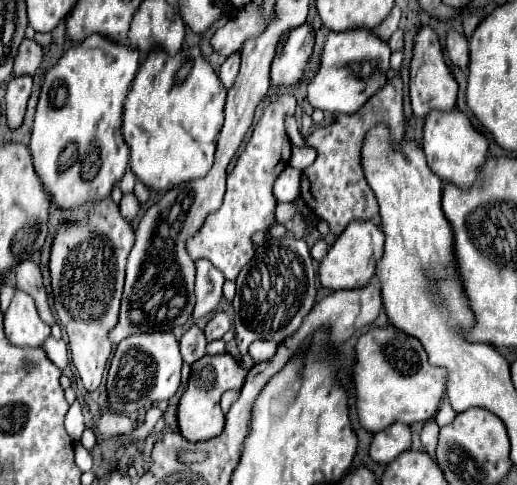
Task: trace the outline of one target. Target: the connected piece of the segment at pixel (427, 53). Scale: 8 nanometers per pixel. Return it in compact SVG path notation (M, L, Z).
M423 27L417 35L413 61L411 61L411 105L413 105L413 113L415 113L415 117L425 119L431 111L453 111L455 103L457 103L457 81L451 75L449 67L445 65L439 37L429 27Z

